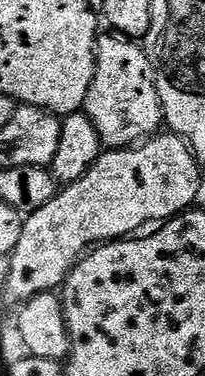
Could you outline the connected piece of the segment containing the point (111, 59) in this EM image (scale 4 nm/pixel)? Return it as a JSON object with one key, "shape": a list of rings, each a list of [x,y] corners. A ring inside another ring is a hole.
{"shape":[[[101,35],[96,41],[96,73],[83,111],[94,122],[101,145],[108,150],[119,150],[157,135],[162,128],[164,111],[160,108],[156,78],[147,52],[131,39],[111,35]]]}

